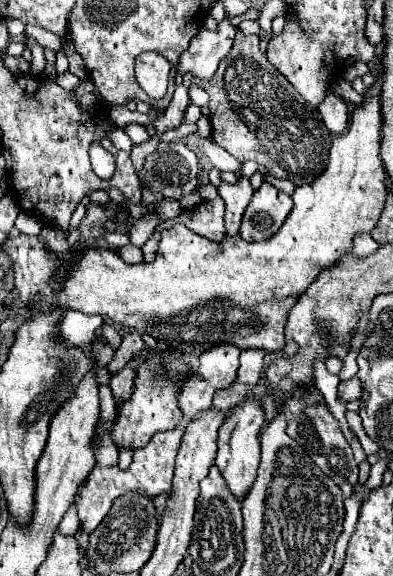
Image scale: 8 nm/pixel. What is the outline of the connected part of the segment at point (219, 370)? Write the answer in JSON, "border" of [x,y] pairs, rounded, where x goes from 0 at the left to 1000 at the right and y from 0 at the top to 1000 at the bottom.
{"border":[[[555,599],[509,616],[504,648],[545,675],[575,675],[601,661],[606,644],[606,602]]]}

